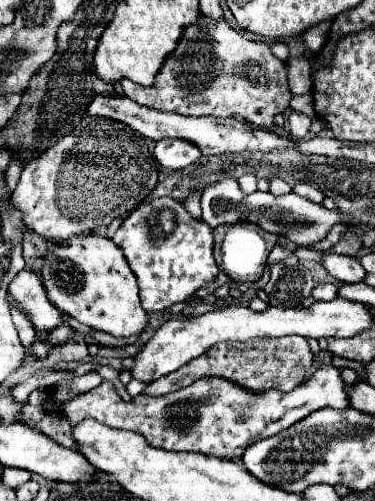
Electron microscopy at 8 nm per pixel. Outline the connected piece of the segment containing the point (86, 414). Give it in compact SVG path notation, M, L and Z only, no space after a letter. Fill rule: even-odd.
M319 366L311 378L293 388L291 392L267 390L267 392L251 392L243 386L233 384L229 378L199 378L191 386L185 386L177 392L169 392L167 396L133 396L131 402L125 402L111 382L103 380L97 388L77 394L67 402L59 404L59 414L63 414L71 426L79 424L79 420L93 418L111 428L133 430L145 436L145 440L153 448L173 450L173 452L201 452L205 456L215 458L243 458L243 452L255 440L265 440L267 436L275 436L297 420L303 420L307 414L319 408L347 408L349 400L345 394L345 384L335 366Z

